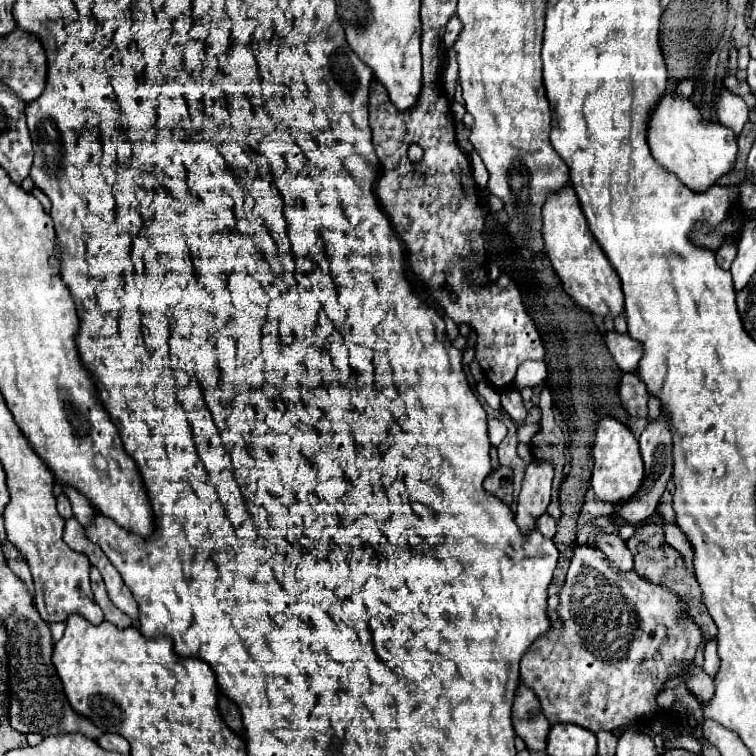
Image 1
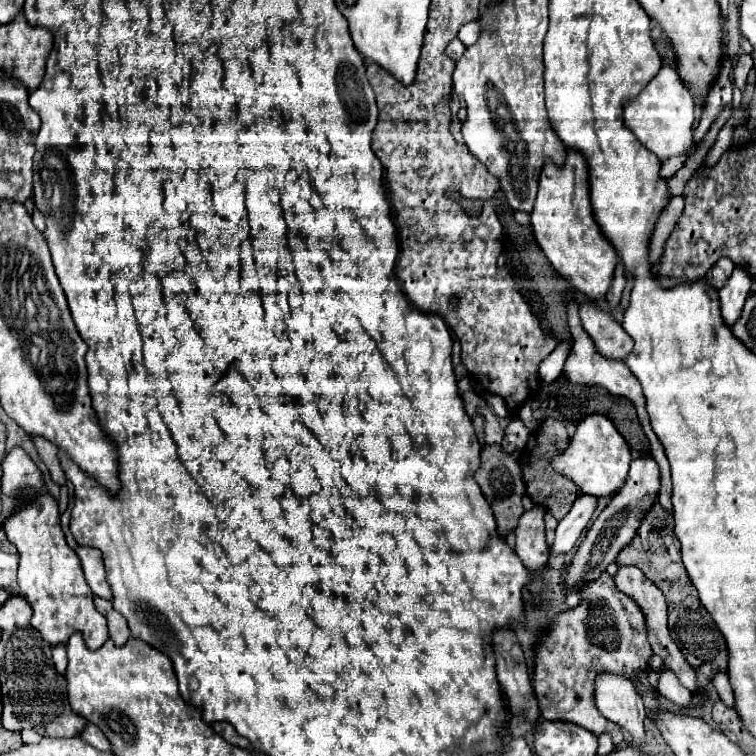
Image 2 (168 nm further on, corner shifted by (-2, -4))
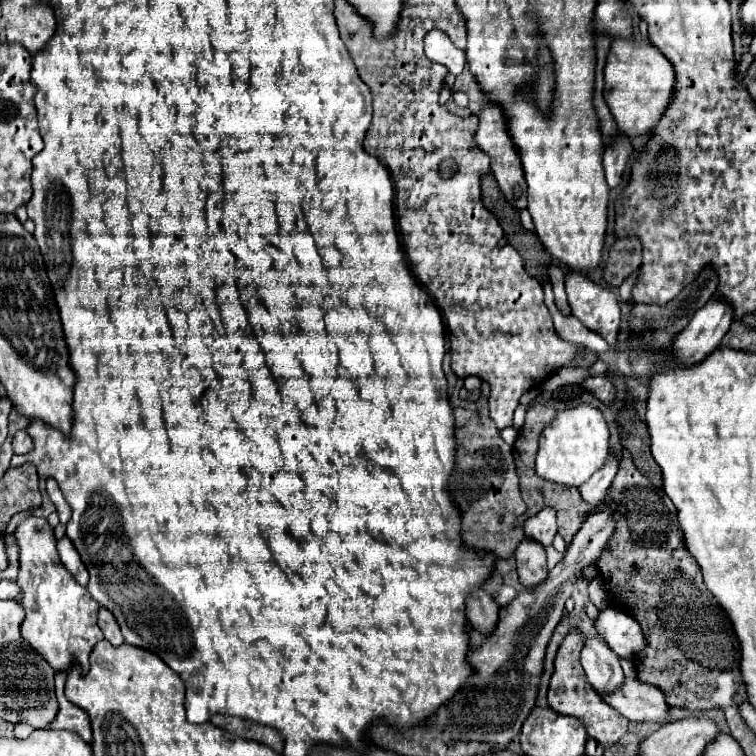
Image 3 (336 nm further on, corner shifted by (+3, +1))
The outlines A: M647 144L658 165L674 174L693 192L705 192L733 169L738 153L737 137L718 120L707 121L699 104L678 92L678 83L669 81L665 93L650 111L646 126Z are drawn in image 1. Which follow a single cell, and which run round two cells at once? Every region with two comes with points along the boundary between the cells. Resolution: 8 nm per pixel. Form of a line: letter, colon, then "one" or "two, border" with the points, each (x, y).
A: one

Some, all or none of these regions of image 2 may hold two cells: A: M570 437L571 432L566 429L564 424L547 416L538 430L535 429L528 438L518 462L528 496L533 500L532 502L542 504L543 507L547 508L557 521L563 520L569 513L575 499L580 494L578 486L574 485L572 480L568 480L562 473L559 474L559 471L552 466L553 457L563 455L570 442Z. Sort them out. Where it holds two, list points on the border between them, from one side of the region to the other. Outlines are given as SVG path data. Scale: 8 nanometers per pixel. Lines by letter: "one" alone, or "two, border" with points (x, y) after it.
A: one

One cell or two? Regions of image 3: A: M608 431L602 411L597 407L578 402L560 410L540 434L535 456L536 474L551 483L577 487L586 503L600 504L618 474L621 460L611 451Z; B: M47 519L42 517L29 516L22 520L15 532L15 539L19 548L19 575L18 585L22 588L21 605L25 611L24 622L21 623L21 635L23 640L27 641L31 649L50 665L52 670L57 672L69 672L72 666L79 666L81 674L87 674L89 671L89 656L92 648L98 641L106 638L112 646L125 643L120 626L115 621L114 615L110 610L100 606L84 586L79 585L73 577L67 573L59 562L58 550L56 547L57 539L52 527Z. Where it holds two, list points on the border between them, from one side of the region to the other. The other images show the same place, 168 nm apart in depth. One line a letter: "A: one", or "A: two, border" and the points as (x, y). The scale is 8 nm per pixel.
A: two, border (610, 449), (601, 466), (577, 487)
B: two, border (101, 606), (98, 609), (96, 623), (104, 637)

